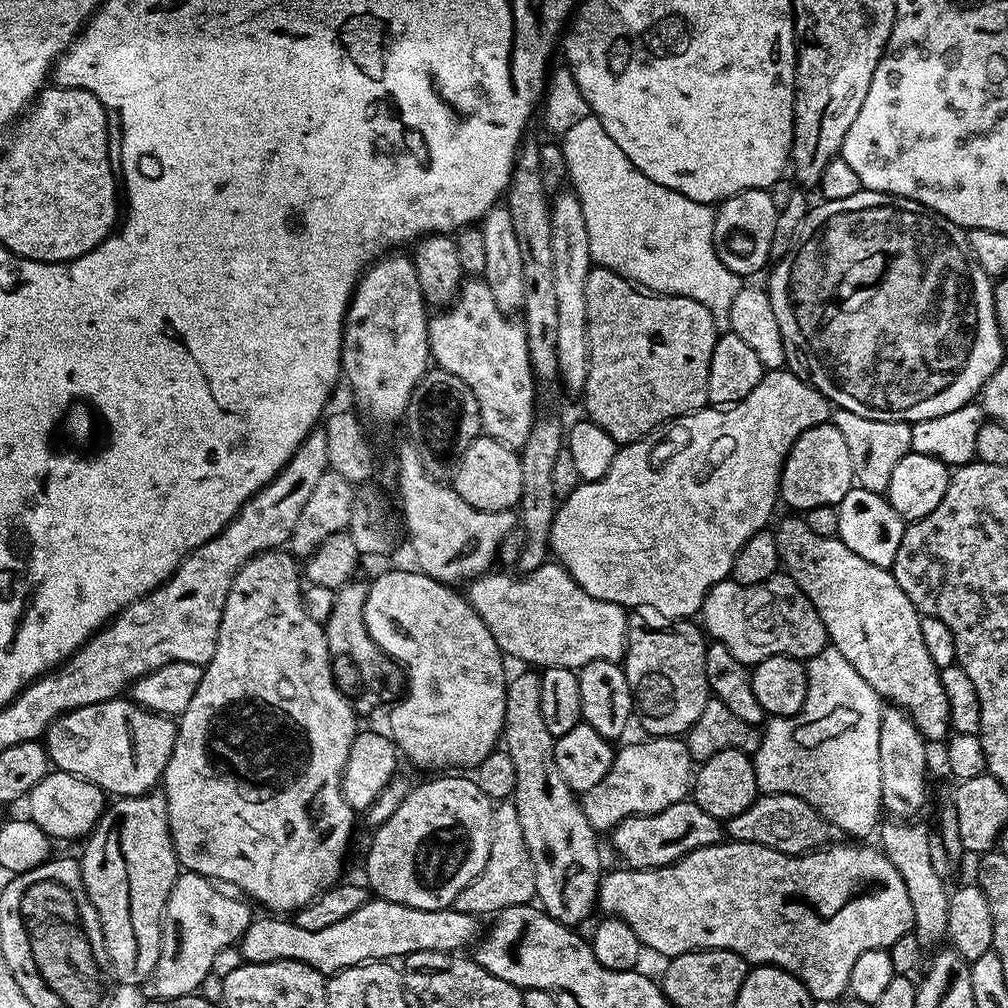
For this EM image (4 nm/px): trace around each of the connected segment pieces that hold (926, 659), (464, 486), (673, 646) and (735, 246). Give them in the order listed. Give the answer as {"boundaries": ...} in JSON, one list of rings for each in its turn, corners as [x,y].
{"boundaries":[[[[788,514],[777,528],[774,535],[778,542],[778,554],[783,571],[810,598],[814,610],[818,610],[818,618],[822,618],[822,626],[826,626],[831,647],[836,648],[862,674],[864,681],[880,695],[881,701],[901,708],[914,722],[917,730],[924,735],[925,741],[943,741],[949,735],[950,702],[946,702],[946,690],[942,690],[940,669],[936,667],[934,658],[926,650],[926,642],[922,642],[921,615],[915,606],[906,598],[902,586],[893,578],[891,571],[874,566],[874,562],[866,562],[850,550],[836,536],[814,534],[810,526],[799,515]]],[[[481,434],[466,446],[450,476],[450,487],[470,502],[474,510],[483,512],[510,512],[519,505],[522,498],[522,462],[517,449],[498,442],[494,437]]],[[[640,614],[628,617],[628,649],[624,651],[622,667],[626,674],[626,682],[632,691],[632,702],[638,724],[645,728],[649,737],[675,736],[687,733],[690,726],[698,720],[698,714],[706,707],[710,698],[708,683],[706,682],[706,643],[705,633],[699,623],[685,618],[669,623],[668,628],[651,628],[644,624]]],[[[751,188],[730,196],[715,209],[714,246],[718,258],[735,276],[747,278],[755,272],[763,273],[770,260],[770,242],[774,238],[776,213],[771,191]]]]}

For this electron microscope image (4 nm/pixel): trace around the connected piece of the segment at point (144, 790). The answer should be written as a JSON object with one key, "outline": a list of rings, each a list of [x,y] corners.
{"outline":[[[117,698],[62,714],[53,724],[48,725],[42,743],[48,750],[48,758],[55,771],[74,774],[98,786],[112,798],[145,796],[164,779],[164,771],[174,750],[176,725],[177,721],[173,717],[146,710],[131,698]]]}

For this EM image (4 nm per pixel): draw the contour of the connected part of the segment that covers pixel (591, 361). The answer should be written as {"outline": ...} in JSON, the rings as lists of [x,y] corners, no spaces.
{"outline":[[[593,266],[590,274],[586,274],[586,318],[588,319],[588,377],[586,386],[582,393],[584,408],[587,419],[592,420],[610,438],[616,440],[617,445],[623,446],[632,444],[635,440],[641,440],[649,432],[667,424],[669,420],[676,419],[677,416],[686,416],[690,412],[699,412],[701,408],[709,403],[708,399],[708,379],[710,378],[710,362],[714,354],[714,346],[718,339],[718,322],[702,306],[702,302],[694,302],[694,298],[682,298],[681,296],[661,296],[653,294],[647,290],[641,290],[625,276],[619,276],[617,272],[611,272],[609,268]]]}

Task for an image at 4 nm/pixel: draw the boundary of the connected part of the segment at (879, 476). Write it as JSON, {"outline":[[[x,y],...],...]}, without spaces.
{"outline":[[[836,408],[831,413],[830,423],[842,433],[842,438],[846,438],[846,450],[850,450],[853,481],[871,492],[887,493],[894,466],[898,466],[898,462],[902,462],[906,453],[912,451],[912,424],[907,420],[862,418],[862,414],[853,414],[845,408]]]}

